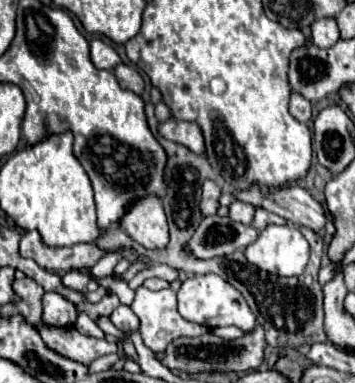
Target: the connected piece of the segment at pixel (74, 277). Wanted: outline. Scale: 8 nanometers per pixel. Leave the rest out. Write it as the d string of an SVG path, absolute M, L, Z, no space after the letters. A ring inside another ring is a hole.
M68 271L60 279L62 279L62 283L66 283L66 287L74 287L74 291L84 291L86 283L90 281L90 277L86 277L78 271Z

